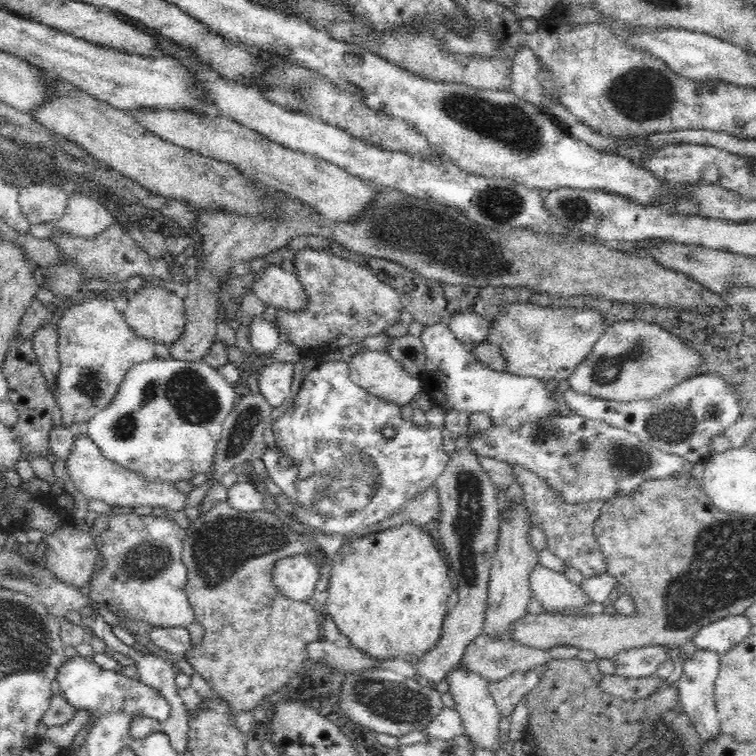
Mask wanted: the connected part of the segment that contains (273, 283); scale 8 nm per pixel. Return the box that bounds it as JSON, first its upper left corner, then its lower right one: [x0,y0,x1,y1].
[252,264,309,311]

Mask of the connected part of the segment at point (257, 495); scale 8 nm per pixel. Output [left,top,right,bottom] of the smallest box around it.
[225,478,277,513]

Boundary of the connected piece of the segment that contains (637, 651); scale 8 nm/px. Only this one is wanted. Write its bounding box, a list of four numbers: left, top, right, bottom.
[614,643,671,678]

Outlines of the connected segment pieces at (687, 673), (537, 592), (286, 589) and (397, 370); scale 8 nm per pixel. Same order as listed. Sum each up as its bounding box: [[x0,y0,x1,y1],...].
[[677,649,720,740],[530,565,592,610],[272,556,319,603],[348,349,425,406]]

